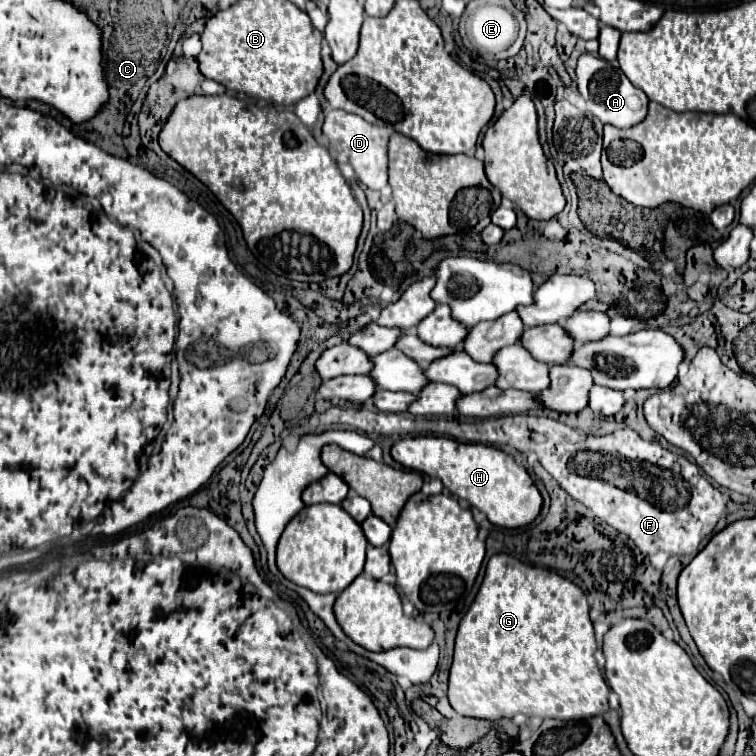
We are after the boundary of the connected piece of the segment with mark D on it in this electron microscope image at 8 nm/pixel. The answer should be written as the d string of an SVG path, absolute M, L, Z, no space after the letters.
M332 109L326 113L326 121L322 125L322 133L330 141L330 149L336 151L338 163L348 163L356 177L368 187L368 189L382 189L388 185L388 139L394 133L392 125L388 123L368 123L362 117L346 111Z

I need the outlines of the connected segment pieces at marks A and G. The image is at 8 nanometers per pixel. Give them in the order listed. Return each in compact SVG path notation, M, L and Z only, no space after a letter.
M584 53L578 59L578 67L576 67L576 83L578 83L578 91L584 97L588 111L592 115L596 115L602 123L610 123L614 127L620 129L628 129L636 123L640 123L646 113L648 113L648 97L644 91L640 91L638 87L634 87L626 75L612 67L608 61L592 55L592 53Z
M506 553L492 555L480 591L458 627L448 683L452 709L464 717L488 721L502 717L510 719L516 713L560 721L604 715L610 709L610 689L594 659L596 639L588 609L586 593L556 571L523 563Z

